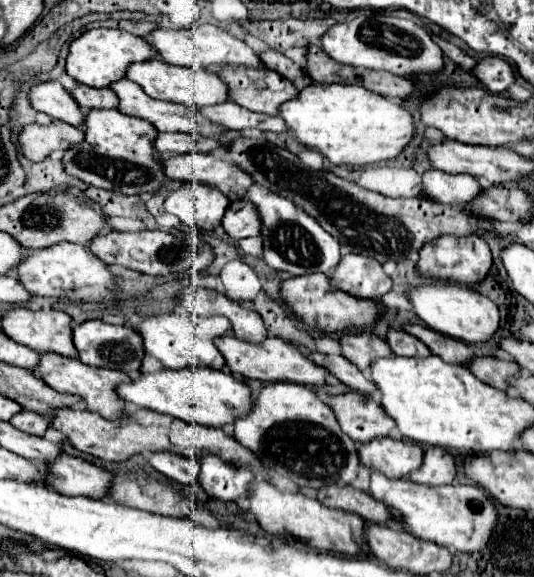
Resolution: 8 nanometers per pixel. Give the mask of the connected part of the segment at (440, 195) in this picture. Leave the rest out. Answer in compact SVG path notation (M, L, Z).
M428 170L422 176L422 194L434 202L446 206L468 206L480 192L480 184L468 174L446 174L440 170Z

